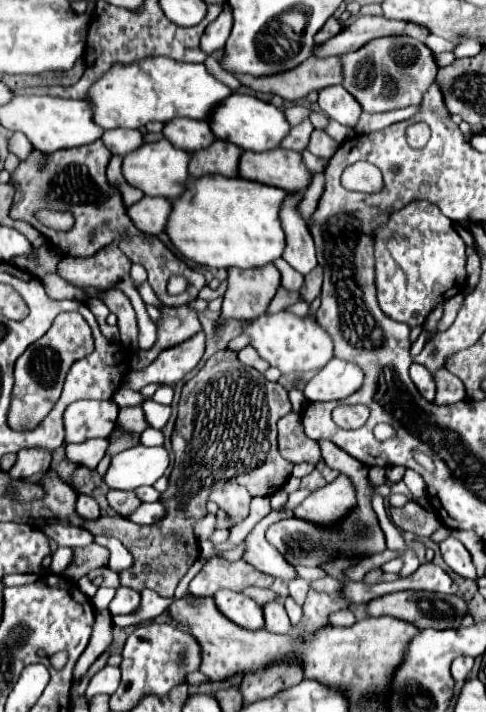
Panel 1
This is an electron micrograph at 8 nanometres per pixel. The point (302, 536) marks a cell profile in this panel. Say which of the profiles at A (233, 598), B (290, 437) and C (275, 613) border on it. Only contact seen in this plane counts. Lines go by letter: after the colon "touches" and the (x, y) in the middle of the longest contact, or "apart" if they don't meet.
A: apart
B: touches (319, 449)
C: apart

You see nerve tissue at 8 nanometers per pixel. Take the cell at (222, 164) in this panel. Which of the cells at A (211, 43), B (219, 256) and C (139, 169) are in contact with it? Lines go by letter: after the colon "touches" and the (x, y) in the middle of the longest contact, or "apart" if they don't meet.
A: apart
B: touches (213, 174)
C: touches (188, 165)

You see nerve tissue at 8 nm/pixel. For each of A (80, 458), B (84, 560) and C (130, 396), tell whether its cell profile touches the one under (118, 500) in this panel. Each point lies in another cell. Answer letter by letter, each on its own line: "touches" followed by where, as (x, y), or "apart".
A: apart
B: apart
C: apart

